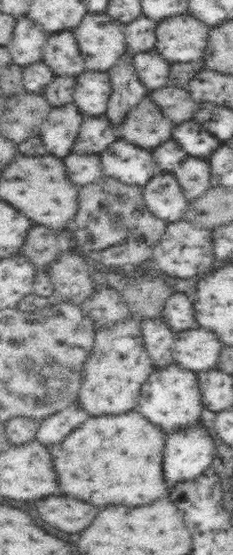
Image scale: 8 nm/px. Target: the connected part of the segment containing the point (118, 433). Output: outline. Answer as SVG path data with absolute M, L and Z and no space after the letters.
M138 411L122 415L90 417L74 429L62 443L52 445L54 469L60 489L66 495L92 501L94 505L146 505L164 497L162 451L166 433L152 425Z

